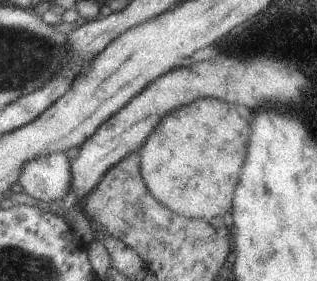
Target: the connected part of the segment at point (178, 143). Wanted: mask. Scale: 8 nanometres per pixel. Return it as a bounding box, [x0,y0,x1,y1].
[141,99,248,220]

